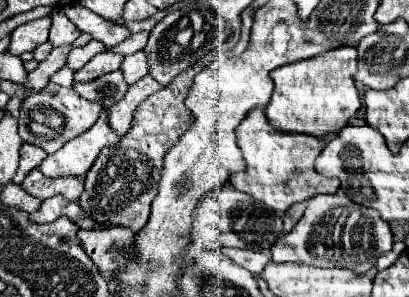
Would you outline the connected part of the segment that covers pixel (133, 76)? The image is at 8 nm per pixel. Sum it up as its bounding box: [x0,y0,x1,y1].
[119,51,147,85]

